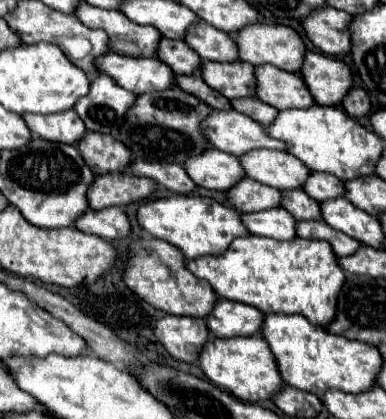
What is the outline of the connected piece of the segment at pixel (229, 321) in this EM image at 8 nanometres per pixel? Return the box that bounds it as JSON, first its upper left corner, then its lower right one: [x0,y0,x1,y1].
[206,299,264,337]

